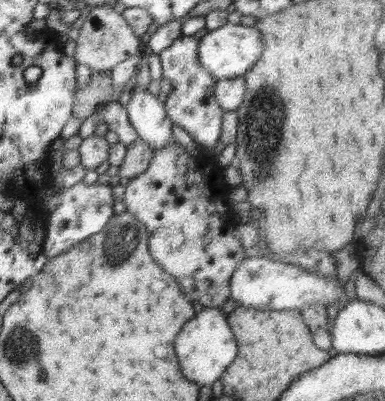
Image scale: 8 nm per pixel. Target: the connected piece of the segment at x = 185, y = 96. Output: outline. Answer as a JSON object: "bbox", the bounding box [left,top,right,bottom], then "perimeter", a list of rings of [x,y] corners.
{"bbox":[159,36,224,150],"perimeter":[[[180,36],[159,53],[164,79],[170,79],[172,88],[163,104],[167,118],[180,126],[204,150],[214,148],[221,135],[224,112],[214,97],[218,79],[208,73],[198,61],[199,40],[194,36]]]}

